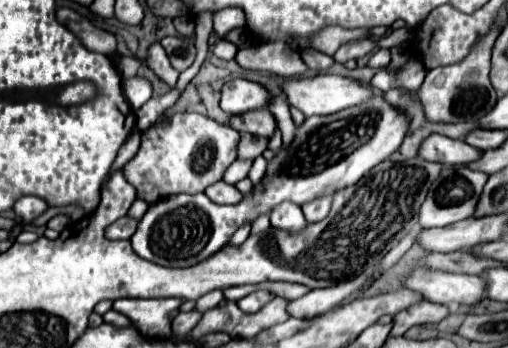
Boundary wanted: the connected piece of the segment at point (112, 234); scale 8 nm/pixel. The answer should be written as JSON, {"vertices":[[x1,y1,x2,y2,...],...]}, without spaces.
{"vertices":[[122,217,122,219,114,221,114,225,108,225,106,227,106,237,108,239,130,239,134,235,136,227,138,227,138,221,136,219]]}

